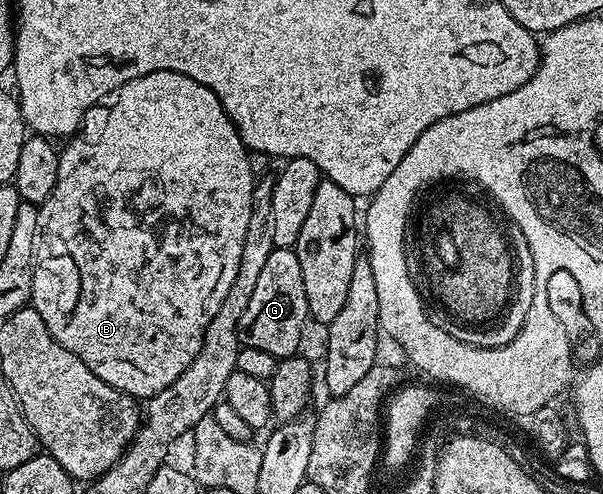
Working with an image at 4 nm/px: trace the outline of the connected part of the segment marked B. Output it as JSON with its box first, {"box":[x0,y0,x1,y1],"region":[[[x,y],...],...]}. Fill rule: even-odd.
{"box":[32,71,255,401],"region":[[[156,71],[155,73],[147,73],[143,77],[135,77],[131,81],[127,81],[123,86],[118,87],[108,101],[102,101],[96,107],[92,107],[90,111],[86,111],[79,130],[66,142],[70,143],[66,145],[65,151],[63,147],[60,152],[59,177],[55,181],[55,189],[51,189],[51,197],[47,197],[47,201],[37,207],[37,236],[35,237],[35,249],[33,250],[32,307],[37,310],[39,317],[43,317],[43,325],[47,325],[51,337],[55,337],[55,341],[59,341],[59,345],[63,345],[63,349],[71,349],[71,353],[75,353],[75,357],[79,357],[79,361],[83,361],[83,365],[87,365],[87,369],[91,369],[91,373],[95,373],[95,377],[107,381],[107,385],[119,389],[123,394],[134,396],[141,401],[148,400],[149,396],[167,389],[167,385],[171,385],[171,381],[175,381],[175,377],[179,377],[179,373],[183,373],[183,369],[187,369],[187,365],[191,365],[191,361],[195,361],[195,357],[203,345],[203,337],[207,333],[207,325],[211,325],[211,317],[215,317],[215,313],[219,313],[219,305],[223,305],[223,297],[227,297],[227,289],[231,289],[231,281],[235,281],[235,272],[239,269],[239,257],[243,257],[243,237],[247,237],[247,225],[251,225],[255,176],[248,164],[248,152],[239,151],[239,145],[237,145],[239,141],[235,141],[235,137],[239,137],[239,133],[231,133],[231,131],[237,131],[237,129],[229,129],[229,126],[233,123],[230,119],[223,119],[223,117],[229,117],[229,115],[223,109],[219,97],[215,97],[215,93],[211,93],[211,89],[207,89],[207,85],[199,85],[199,81],[191,81],[191,77],[187,77],[183,73]],[[207,121],[209,121],[209,125],[211,123],[219,125],[219,135],[203,137],[203,133],[205,133],[203,127],[207,125]],[[209,161],[219,161],[221,167],[237,163],[239,169],[233,175],[227,173],[227,171],[219,173],[219,179],[215,179],[215,173],[207,173],[207,167],[215,165],[215,163],[209,163]]]}

